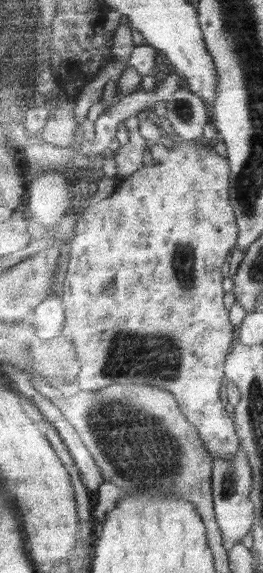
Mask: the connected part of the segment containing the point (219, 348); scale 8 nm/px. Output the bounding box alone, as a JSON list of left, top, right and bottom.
[62,124,242,458]

